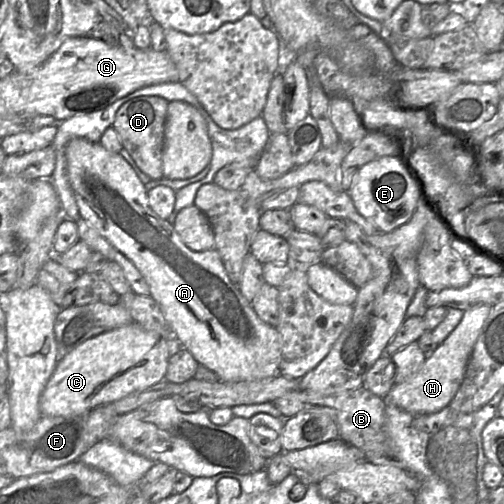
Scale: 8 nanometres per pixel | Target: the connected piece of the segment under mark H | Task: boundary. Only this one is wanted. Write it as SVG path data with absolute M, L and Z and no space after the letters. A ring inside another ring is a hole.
M480 304L465 310L456 328L431 354L426 354L426 360L418 372L413 374L405 382L393 385L385 398L386 401L414 415L437 413L449 406L463 381L470 355L491 309L492 306L490 305Z

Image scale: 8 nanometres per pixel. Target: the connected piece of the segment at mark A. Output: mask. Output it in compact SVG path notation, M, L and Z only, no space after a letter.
M74 138L66 146L65 157L80 217L133 263L147 282L150 297L160 307L177 339L198 363L213 371L223 382L261 380L278 375L282 359L280 334L259 318L251 303L231 281L219 252L215 248L201 252L189 249L173 225L151 209L145 186L120 153L106 150L99 142Z

